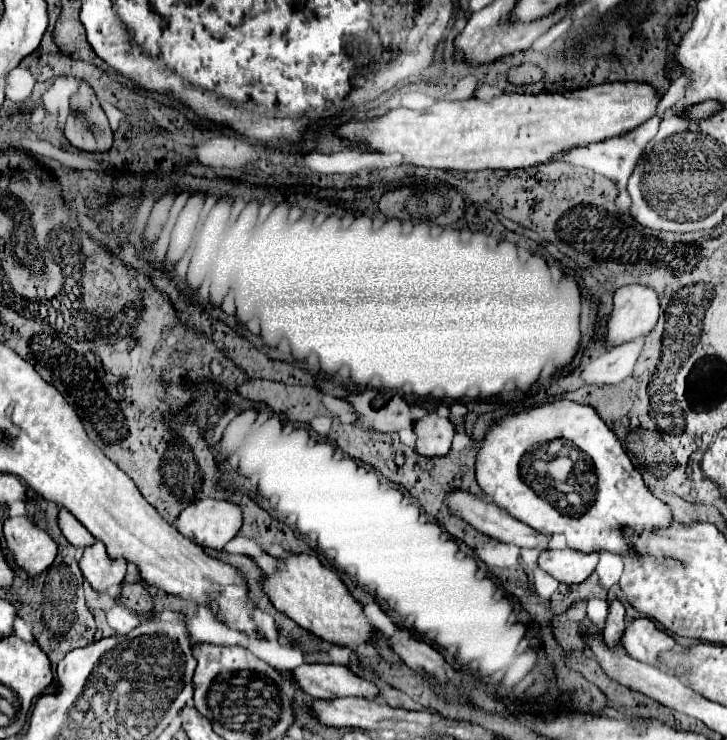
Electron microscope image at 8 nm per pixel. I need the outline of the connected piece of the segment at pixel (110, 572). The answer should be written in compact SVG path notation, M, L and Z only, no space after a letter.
M94 541L94 545L86 547L78 565L96 591L120 585L126 575L126 559L110 559L102 541Z

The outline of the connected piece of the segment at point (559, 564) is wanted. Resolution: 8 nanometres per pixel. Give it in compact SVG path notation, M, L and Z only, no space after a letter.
M546 549L538 557L538 567L562 583L580 583L592 575L598 565L598 553L582 553L576 549Z

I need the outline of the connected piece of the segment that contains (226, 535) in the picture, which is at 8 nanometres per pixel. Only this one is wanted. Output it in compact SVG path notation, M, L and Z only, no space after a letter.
M200 499L188 505L178 517L178 531L210 549L224 549L240 527L240 507L224 499Z

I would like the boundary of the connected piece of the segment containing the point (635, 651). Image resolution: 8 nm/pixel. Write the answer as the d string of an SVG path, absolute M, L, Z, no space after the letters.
M638 617L638 619L630 619L626 623L624 635L622 635L622 647L626 649L626 653L638 661L646 661L650 665L658 665L658 655L662 651L670 651L670 649L678 649L676 641L660 631L654 621L646 619L646 617Z

